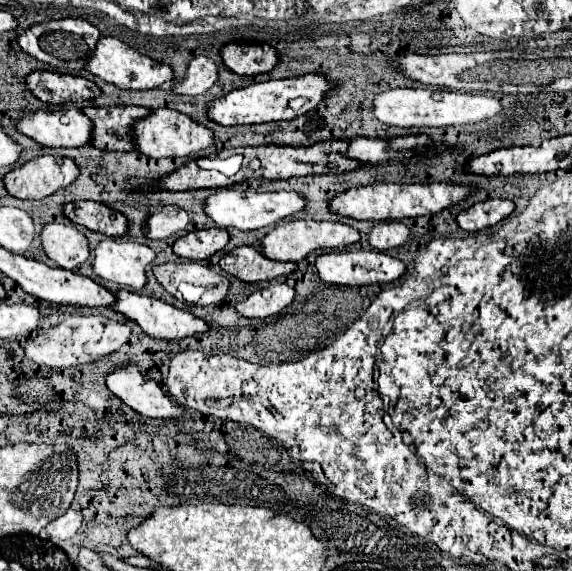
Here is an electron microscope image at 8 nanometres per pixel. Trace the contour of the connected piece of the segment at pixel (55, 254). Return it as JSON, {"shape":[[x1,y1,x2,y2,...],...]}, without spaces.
{"shape":[[46,224,40,232,40,240,46,256,64,270,74,270,90,256,84,234,68,224]]}

